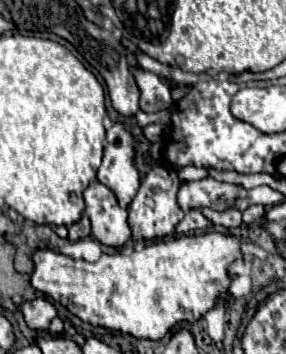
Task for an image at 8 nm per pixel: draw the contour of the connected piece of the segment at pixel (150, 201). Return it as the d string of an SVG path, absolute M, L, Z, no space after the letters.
M157 163L151 167L147 177L141 181L141 187L135 195L135 199L129 205L129 225L133 231L133 237L143 239L159 239L175 233L175 225L183 219L183 211L177 205L177 189L181 181L173 167L165 163Z

